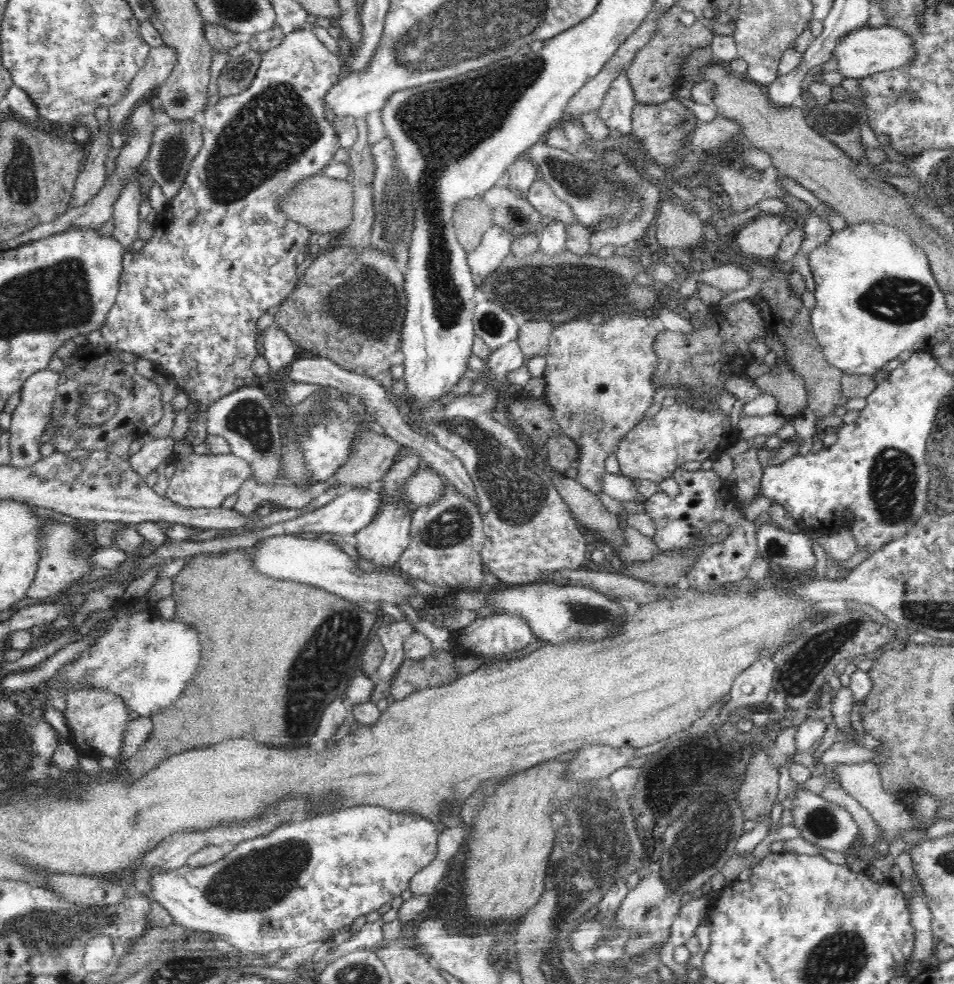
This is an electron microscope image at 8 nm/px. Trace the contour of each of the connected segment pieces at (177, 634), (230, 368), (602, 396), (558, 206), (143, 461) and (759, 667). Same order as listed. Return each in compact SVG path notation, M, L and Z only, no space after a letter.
M154 605L134 614L123 612L127 606L118 609L119 613L111 618L111 625L105 635L102 635L75 661L62 667L49 681L46 681L43 690L47 694L48 706L63 713L67 707L64 692L70 684L76 684L76 682L83 682L83 686L88 686L88 682L91 682L93 686L99 686L117 694L128 705L129 710L134 710L143 717L150 717L178 700L180 692L184 692L186 684L190 682L192 674L196 673L198 662L200 662L200 641L196 629L180 621L156 618L153 615Z
M304 28L287 34L275 49L262 54L262 60L252 84L240 94L220 98L201 117L204 121L203 145L192 161L192 166L180 192L170 201L173 216L160 214L153 224L154 235L140 250L126 250L123 256L119 293L108 313L106 326L101 330L103 339L110 349L133 353L137 358L148 359L157 365L159 371L164 375L174 378L176 388L188 395L190 405L192 405L192 414L188 415L189 426L184 437L184 441L192 446L202 444L208 436L206 418L209 406L248 384L255 357L262 352L256 346L258 319L266 314L270 306L282 303L295 290L294 286L298 282L296 256L307 250L311 234L308 228L288 219L276 207L276 196L286 194L292 188L292 184L300 182L302 178L319 174L320 170L332 161L334 154L340 148L338 135L324 114L324 96L331 86L338 82L338 76L342 72L340 67L338 55L332 53L310 29Z
M634 310L614 313L606 320L604 324L592 324L581 318L557 324L551 335L548 353L545 355L548 368L543 376L546 380L544 398L552 407L554 418L582 453L580 467L574 479L596 495L604 493L602 480L608 474L605 470L606 458L615 453L618 440L624 438L628 430L632 430L642 421L642 416L652 405L652 398L657 391L651 380L658 367L653 345L660 332L660 325L655 314Z
M543 179L532 183L526 198L543 214L547 221L554 220L565 225L580 223L570 203L560 198Z
M168 436L159 439L146 439L138 452L132 454L127 460L141 477L152 474L165 459L172 457L175 440Z
M767 648L758 650L758 660L744 669L731 686L732 700L726 703L726 708L736 715L742 708L762 704L767 700L768 692L773 686L773 672L775 671L774 653Z

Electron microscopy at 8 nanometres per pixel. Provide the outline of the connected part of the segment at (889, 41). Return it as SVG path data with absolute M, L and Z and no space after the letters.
M871 23L864 28L842 34L836 40L832 56L836 57L836 72L843 77L859 80L864 76L876 74L876 72L894 70L894 68L908 64L914 58L914 41L912 41L912 37L906 35L902 30L896 29L896 27L886 25L878 27Z

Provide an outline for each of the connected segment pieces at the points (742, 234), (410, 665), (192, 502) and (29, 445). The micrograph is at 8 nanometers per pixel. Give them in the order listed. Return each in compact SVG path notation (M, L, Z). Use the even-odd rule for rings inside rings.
M763 214L740 227L737 243L741 254L764 262L772 260L783 238L789 233L787 221L784 215Z
M434 648L422 660L404 658L391 682L391 694L402 700L413 692L447 685L459 676L454 669L455 655L445 649Z
M190 454L176 462L176 472L165 492L165 497L184 508L218 508L228 496L253 477L253 469L242 458L232 455Z
M49 368L36 372L30 376L21 390L21 401L16 410L11 414L10 451L11 466L25 468L41 460L40 437L50 425L51 410L55 401L56 392L59 386L60 375Z

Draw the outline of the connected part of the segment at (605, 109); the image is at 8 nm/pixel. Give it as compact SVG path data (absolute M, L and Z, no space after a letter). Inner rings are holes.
M621 72L609 86L599 108L599 115L608 126L609 131L629 134L632 131L632 108L634 108L635 92L627 73Z

